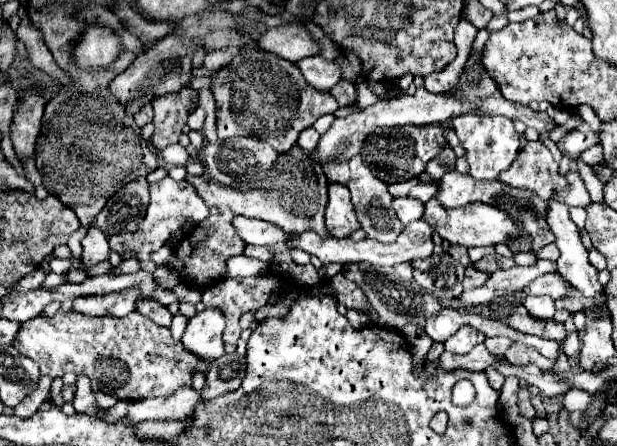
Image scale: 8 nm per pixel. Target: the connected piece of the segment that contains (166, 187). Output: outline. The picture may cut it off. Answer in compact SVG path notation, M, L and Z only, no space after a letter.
M167 176L161 182L151 184L151 202L149 202L147 214L141 220L141 224L137 226L137 230L111 236L109 238L109 246L111 246L113 252L119 252L119 254L133 252L137 260L151 260L151 254L157 252L159 248L163 248L171 240L171 236L183 228L185 222L191 222L193 226L197 226L207 216L209 216L209 208L199 198L199 194L193 188L193 184L189 184L185 180L175 182L173 178Z

